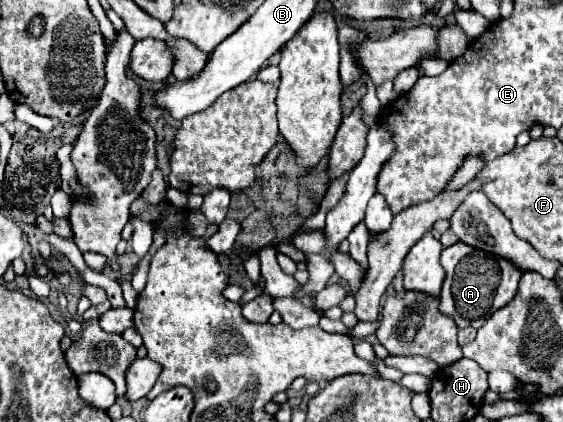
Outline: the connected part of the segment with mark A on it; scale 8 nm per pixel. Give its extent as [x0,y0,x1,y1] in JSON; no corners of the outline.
[440,241,520,329]

